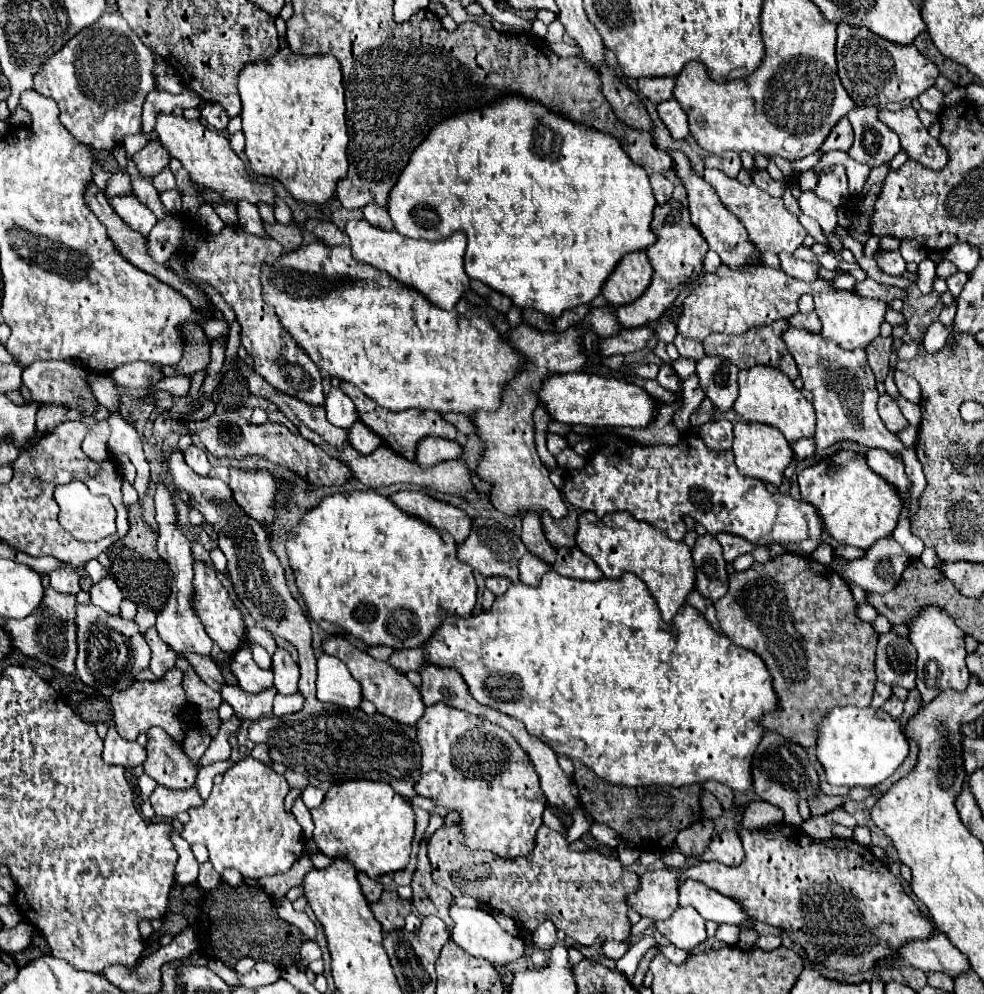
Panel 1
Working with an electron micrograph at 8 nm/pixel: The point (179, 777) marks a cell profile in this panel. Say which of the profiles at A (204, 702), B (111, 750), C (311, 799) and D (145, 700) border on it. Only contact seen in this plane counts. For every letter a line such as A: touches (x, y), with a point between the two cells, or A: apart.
A: apart
B: touches (146, 754)
C: apart
D: touches (166, 732)

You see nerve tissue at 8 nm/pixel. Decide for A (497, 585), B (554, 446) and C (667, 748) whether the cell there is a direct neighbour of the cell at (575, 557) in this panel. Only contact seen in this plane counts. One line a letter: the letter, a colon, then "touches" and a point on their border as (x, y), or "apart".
A: apart
B: apart
C: touches (574, 577)

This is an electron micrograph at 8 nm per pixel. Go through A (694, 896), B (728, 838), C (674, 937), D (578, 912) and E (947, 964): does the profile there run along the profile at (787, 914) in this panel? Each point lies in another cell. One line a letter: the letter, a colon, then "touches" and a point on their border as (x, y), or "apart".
A: touches (715, 891)
B: touches (725, 863)
C: touches (671, 914)
D: touches (632, 891)
E: touches (913, 940)

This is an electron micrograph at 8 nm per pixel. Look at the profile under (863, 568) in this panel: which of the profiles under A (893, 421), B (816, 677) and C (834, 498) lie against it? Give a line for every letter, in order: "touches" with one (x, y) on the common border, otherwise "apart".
A: apart
B: touches (841, 576)
C: touches (877, 540)

